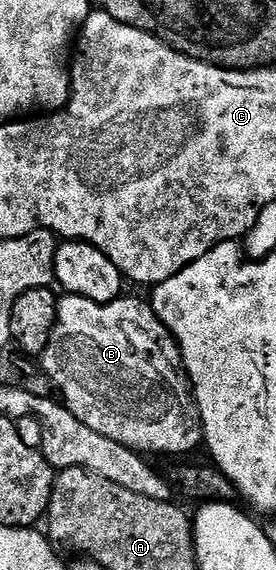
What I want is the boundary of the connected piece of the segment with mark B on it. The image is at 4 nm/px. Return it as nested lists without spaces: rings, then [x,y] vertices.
[[[65,295],[57,303],[57,323],[53,326],[47,347],[39,355],[39,364],[45,370],[45,374],[53,380],[53,388],[59,394],[60,400],[65,408],[79,419],[91,431],[99,431],[107,439],[115,439],[115,443],[123,443],[123,447],[135,449],[142,455],[149,453],[189,453],[196,445],[202,444],[201,421],[197,418],[195,406],[193,404],[193,394],[189,387],[189,382],[181,368],[181,358],[177,351],[177,346],[172,337],[165,329],[165,324],[155,315],[152,304],[140,301],[137,297],[122,295],[115,301],[108,301],[106,305],[96,305],[91,299],[86,297],[74,297]]]

